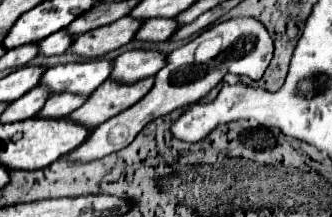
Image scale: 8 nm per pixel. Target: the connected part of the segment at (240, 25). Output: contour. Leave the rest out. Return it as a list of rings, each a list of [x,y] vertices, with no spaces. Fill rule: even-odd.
[[[231,18],[227,22],[221,22],[201,32],[195,40],[187,42],[185,46],[173,50],[167,58],[167,66],[155,74],[155,86],[149,90],[149,94],[141,98],[137,104],[133,104],[131,108],[127,108],[125,112],[99,124],[93,130],[93,134],[87,138],[87,142],[83,142],[81,148],[73,150],[65,158],[77,162],[89,162],[89,160],[103,158],[111,152],[117,152],[129,146],[135,140],[135,136],[155,118],[161,118],[165,114],[171,114],[177,108],[183,108],[187,104],[205,98],[223,80],[227,72],[237,76],[249,76],[251,80],[259,80],[267,70],[271,58],[273,58],[273,38],[269,36],[269,32],[259,20]]]

